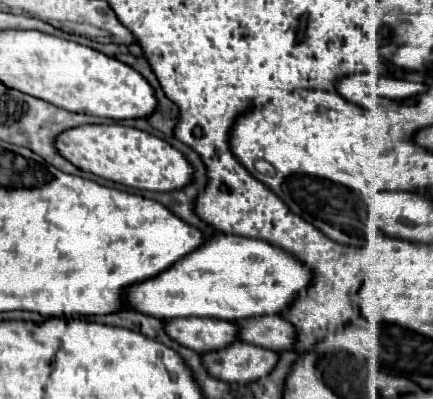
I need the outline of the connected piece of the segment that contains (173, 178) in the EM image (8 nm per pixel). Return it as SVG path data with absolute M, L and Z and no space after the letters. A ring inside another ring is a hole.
M79 125L55 137L55 149L77 169L141 191L175 191L191 181L191 165L167 141L123 125Z

